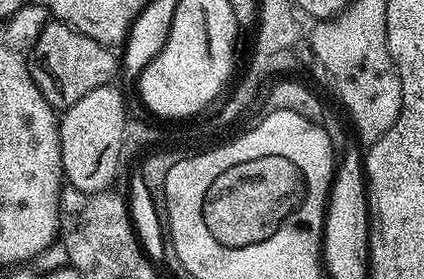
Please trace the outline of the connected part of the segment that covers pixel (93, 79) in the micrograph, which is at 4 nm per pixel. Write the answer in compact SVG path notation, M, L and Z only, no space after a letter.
M50 20L44 25L39 38L32 46L30 67L35 84L48 104L53 109L63 110L92 90L109 85L115 74L117 77L120 62L113 49L94 42L92 38L86 37L68 24Z

